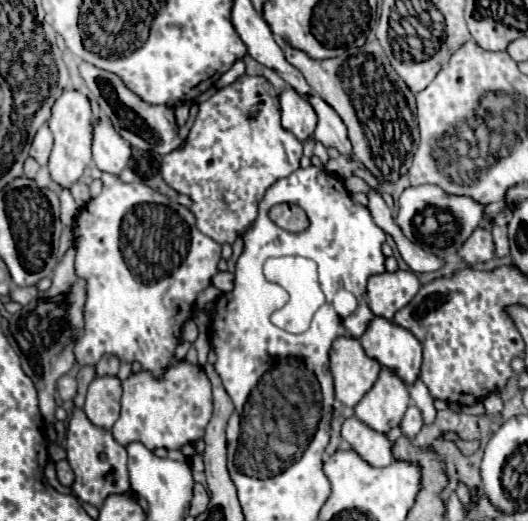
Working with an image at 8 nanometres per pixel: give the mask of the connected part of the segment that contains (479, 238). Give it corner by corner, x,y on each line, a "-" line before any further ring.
478,227
470,239
462,245
460,249
460,257
468,263
468,265
478,265
478,263
486,263
494,257
494,241
492,241
492,231

